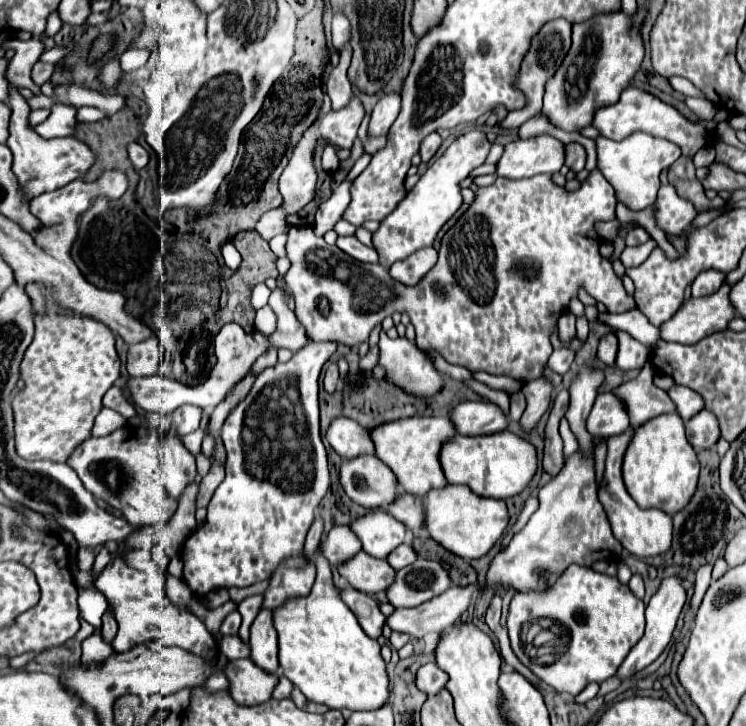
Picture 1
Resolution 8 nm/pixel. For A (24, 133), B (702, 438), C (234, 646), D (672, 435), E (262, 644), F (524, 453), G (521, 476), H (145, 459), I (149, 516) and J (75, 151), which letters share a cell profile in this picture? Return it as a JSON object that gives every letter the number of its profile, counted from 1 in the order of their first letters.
{"A":1,"B":2,"C":3,"D":4,"E":5,"F":6,"G":6,"H":7,"I":7,"J":1}

